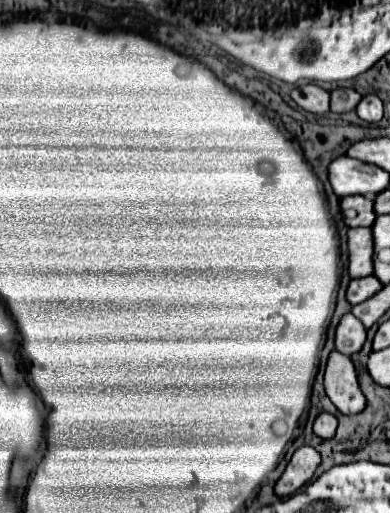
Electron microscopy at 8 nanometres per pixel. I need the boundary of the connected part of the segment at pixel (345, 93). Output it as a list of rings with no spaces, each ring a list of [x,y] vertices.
[[[334,89],[330,93],[330,111],[332,113],[346,113],[354,111],[356,105],[360,103],[362,95],[356,93],[354,89]]]

